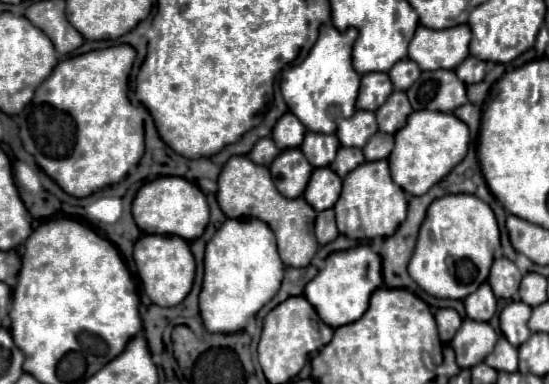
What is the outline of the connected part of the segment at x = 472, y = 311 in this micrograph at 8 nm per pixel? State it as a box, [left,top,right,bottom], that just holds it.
[465,282,497,322]

